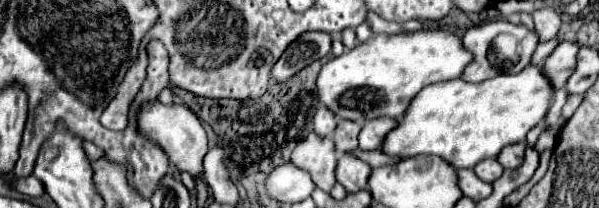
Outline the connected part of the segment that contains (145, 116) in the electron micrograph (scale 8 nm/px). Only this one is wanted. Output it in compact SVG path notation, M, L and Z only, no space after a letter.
M160 101L142 103L136 115L138 131L168 155L170 163L174 163L180 171L188 171L190 175L202 175L202 159L204 159L204 143L206 143L206 131L198 117L186 107L186 105L164 105Z

